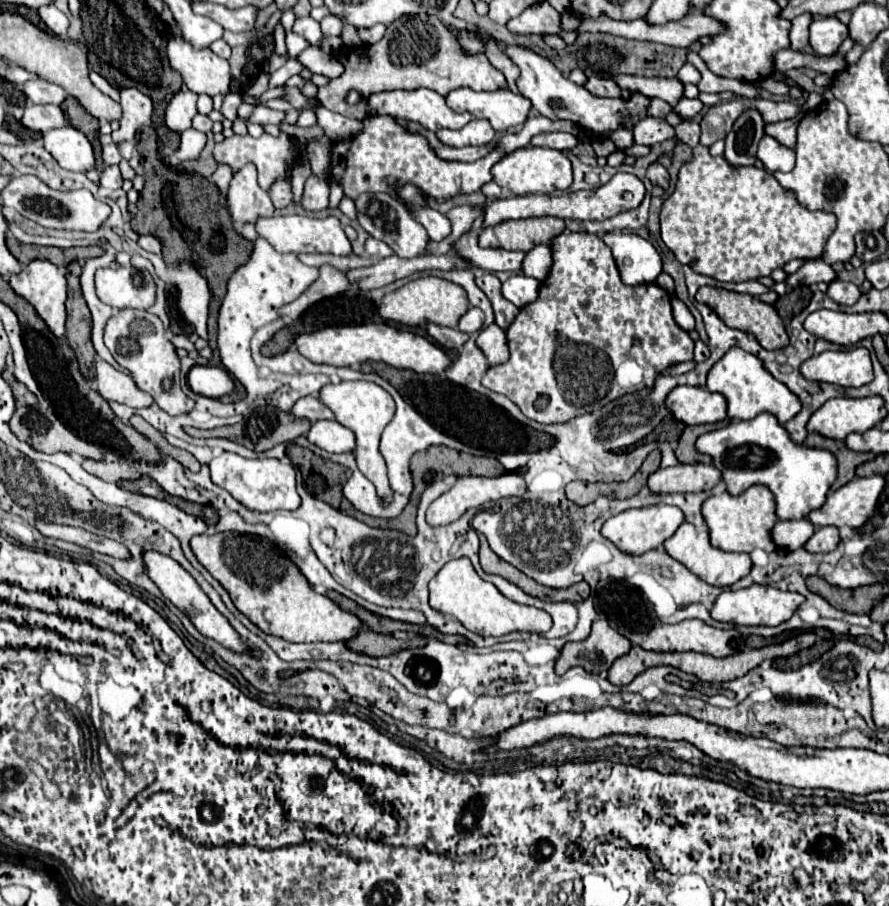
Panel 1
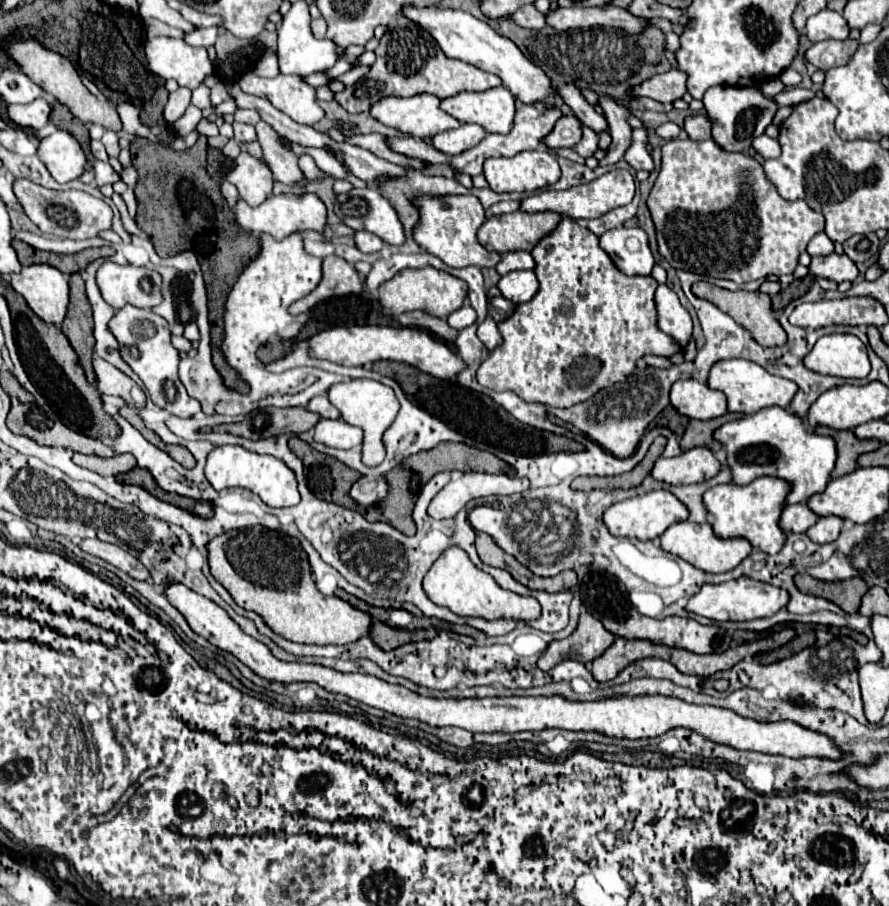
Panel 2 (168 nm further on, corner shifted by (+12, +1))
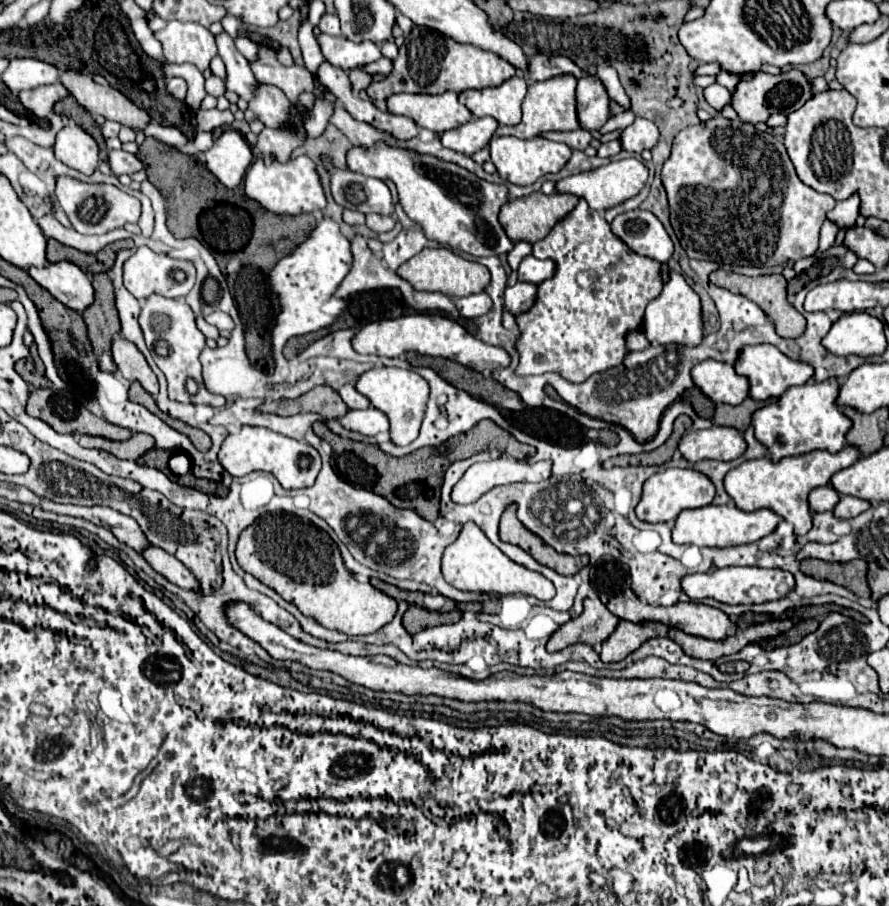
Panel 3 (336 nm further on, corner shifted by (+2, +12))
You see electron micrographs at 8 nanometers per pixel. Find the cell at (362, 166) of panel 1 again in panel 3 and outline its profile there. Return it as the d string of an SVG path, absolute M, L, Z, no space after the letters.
M562 74L562 76L554 76L550 80L542 80L542 82L534 82L528 86L528 94L522 102L522 122L516 126L500 126L496 130L496 136L514 136L514 138L536 138L544 132L550 130L560 130L560 132L568 132L568 130L578 130L580 122L578 122L578 114L576 114L576 78L572 74Z

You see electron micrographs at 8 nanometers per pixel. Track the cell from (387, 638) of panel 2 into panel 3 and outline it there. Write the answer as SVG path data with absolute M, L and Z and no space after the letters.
M410 606L402 618L404 622L404 628L410 632L410 634L416 634L424 628L430 628L430 626L440 626L440 624L450 624L450 622L458 622L462 618L462 612L460 610L452 610L452 612L430 612L422 606Z

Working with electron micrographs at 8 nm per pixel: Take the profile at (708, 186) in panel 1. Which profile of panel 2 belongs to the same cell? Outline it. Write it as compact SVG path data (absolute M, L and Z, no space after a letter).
M672 139L662 147L662 169L660 175L650 191L648 197L648 209L656 227L656 239L658 239L658 251L660 255L674 267L674 269L682 269L682 271L690 271L690 273L698 273L708 277L718 277L718 279L730 279L734 283L748 283L754 279L764 279L768 275L784 275L784 273L792 273L794 267L798 265L798 255L806 251L808 241L824 231L824 215L812 211L804 201L786 201L780 199L780 195L776 195L776 189L772 187L772 183L768 183L768 179L764 179L764 169L762 165L754 159L748 157L746 153L728 153L728 151L720 151L720 147L716 147L716 143L712 139L708 141L692 141L692 139Z

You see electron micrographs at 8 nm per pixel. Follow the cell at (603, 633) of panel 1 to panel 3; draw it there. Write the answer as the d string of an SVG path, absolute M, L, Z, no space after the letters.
M586 598L584 600L584 612L562 624L548 640L546 648L548 652L556 652L562 650L566 646L572 646L576 642L584 642L584 644L600 644L604 642L618 626L620 618L614 616L602 602L600 598Z

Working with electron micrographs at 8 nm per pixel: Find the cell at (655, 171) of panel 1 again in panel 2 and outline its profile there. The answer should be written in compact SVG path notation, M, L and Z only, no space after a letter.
M646 127L634 129L634 133L632 133L632 145L630 145L630 149L626 151L624 159L626 159L628 165L632 165L636 171L640 171L640 169L644 169L644 171L654 171L652 157L650 157L650 153L646 151L646 141L648 141Z

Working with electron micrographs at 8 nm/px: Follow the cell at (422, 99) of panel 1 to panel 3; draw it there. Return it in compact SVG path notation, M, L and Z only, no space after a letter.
M444 92L438 96L430 96L430 94L394 94L388 98L388 112L398 114L398 116L406 116L412 118L418 126L428 128L432 132L446 132L452 128L458 128L462 124L466 124L468 120L472 120L472 112L458 102L458 94L456 92Z

